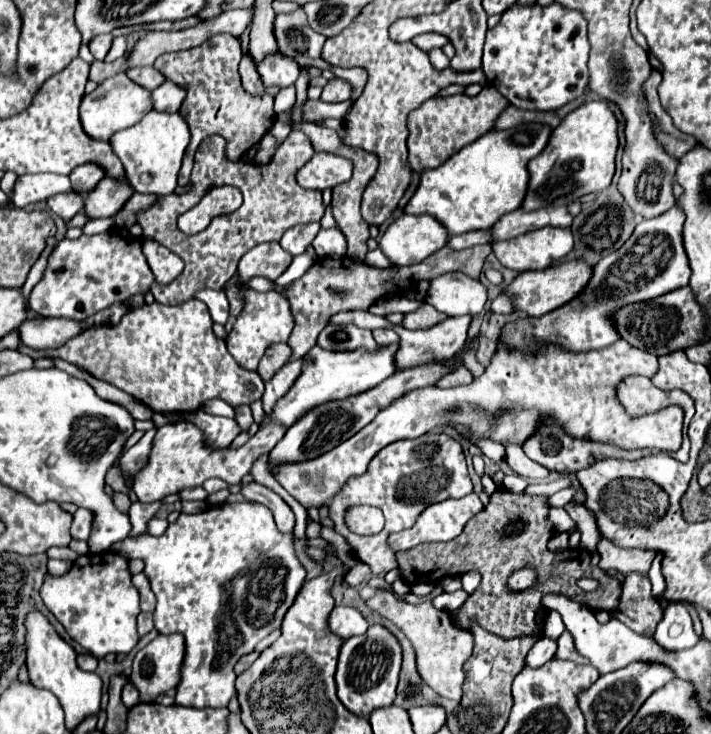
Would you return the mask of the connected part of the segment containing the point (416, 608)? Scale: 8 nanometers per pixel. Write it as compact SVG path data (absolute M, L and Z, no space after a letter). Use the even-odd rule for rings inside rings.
M378 589L376 597L372 597L366 603L368 603L370 609L378 611L382 617L394 621L406 633L406 637L412 641L412 645L416 649L418 673L422 675L422 679L426 679L426 683L438 695L442 695L446 699L460 701L460 697L462 697L462 683L466 679L462 665L472 655L470 633L460 629L454 623L454 619L450 617L450 613L438 611L432 605L432 601L422 601L418 605L412 605L412 603L406 603L406 601L398 601L396 595L392 591L388 591L388 589Z

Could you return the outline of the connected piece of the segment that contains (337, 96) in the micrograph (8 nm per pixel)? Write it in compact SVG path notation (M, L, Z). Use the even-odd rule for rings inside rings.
M332 79L324 87L320 99L326 103L340 103L340 101L346 101L348 97L350 97L350 85L342 79Z

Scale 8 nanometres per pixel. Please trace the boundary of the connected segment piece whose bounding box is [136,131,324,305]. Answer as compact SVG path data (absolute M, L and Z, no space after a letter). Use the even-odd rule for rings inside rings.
M292 131L266 165L230 161L224 151L226 151L226 143L220 135L212 135L204 139L194 157L190 191L184 195L158 197L154 205L150 205L146 211L138 211L136 215L136 223L144 229L146 237L178 253L184 261L184 271L178 275L178 279L174 279L168 285L152 283L150 291L156 297L156 301L160 301L162 305L178 305L182 301L188 301L194 295L194 291L198 291L198 287L224 289L224 285L234 277L236 265L246 251L250 251L260 243L280 241L284 231L288 231L294 225L320 221L324 217L322 195L318 191L306 191L296 185L298 169L304 167L314 155L314 149L310 147L310 139L306 139L302 131ZM216 185L240 187L244 195L244 205L234 215L214 219L214 223L204 233L192 237L184 235L176 227L176 219L182 213L186 213L190 205L198 203L206 195L208 187L216 187Z

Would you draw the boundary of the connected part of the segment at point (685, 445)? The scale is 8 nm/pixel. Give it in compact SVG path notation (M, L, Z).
M630 375L624 377L616 385L616 399L622 403L624 411L628 415L648 415L652 409L664 409L670 405L678 405L684 410L684 424L682 449L670 453L676 461L686 463L688 453L690 453L690 439L687 430L694 416L694 401L687 393L674 389L663 391L655 387L652 381L644 376Z

